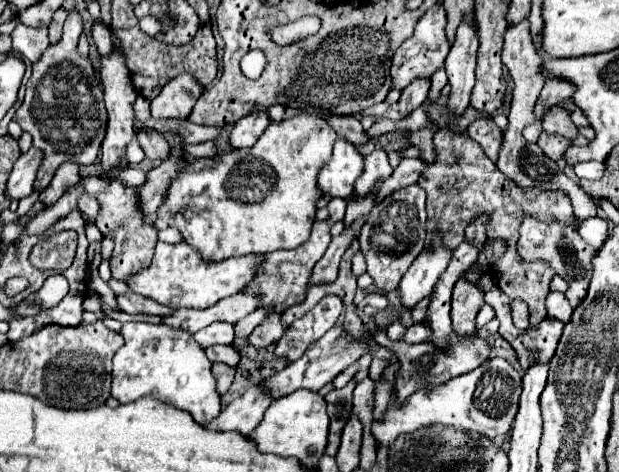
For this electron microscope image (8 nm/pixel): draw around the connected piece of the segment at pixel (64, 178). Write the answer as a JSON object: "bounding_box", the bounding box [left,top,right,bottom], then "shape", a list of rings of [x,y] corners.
{"bounding_box":[39,162,80,206],"shape":[[[64,162],[56,171],[49,186],[44,189],[39,199],[45,206],[51,206],[57,202],[66,189],[80,180],[79,166],[74,162]]]}

